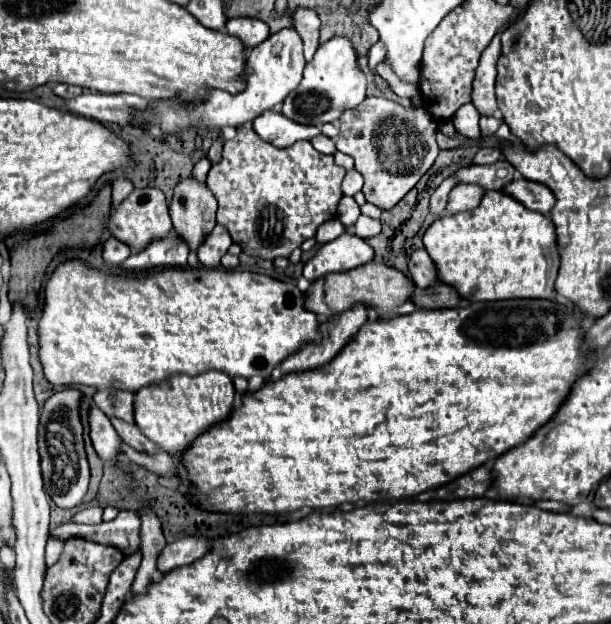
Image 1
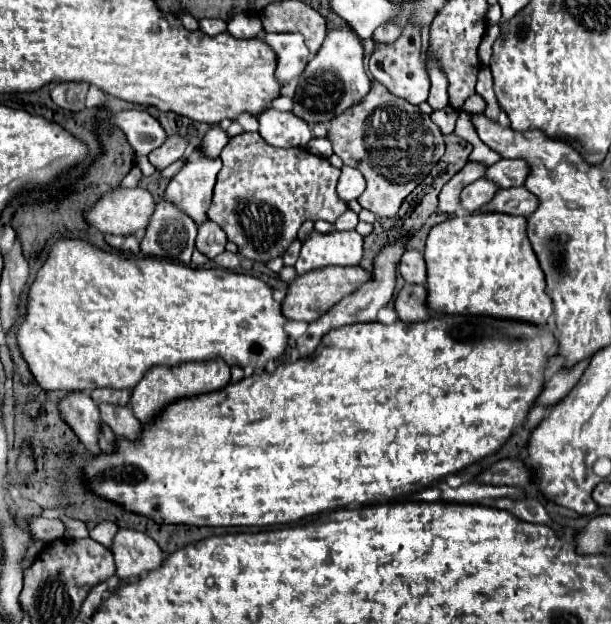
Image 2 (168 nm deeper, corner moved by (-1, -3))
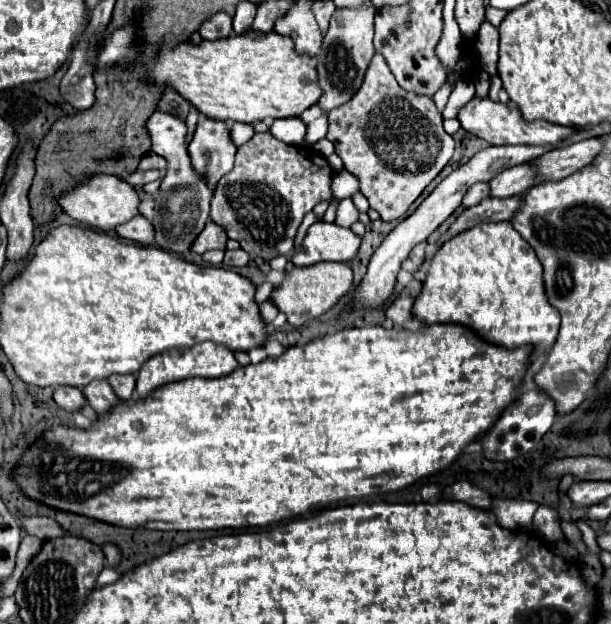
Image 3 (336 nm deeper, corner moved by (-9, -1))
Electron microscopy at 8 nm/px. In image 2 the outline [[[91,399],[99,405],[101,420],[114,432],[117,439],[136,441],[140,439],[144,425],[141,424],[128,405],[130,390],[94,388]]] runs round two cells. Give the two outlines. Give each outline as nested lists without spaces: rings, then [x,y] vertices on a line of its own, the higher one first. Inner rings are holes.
[[[94,388],[89,392],[91,399],[98,405],[112,404],[114,406],[125,406],[130,402],[130,390],[114,390],[113,388]]]
[[[103,403],[99,405],[99,410],[104,425],[114,432],[117,439],[140,439],[144,425],[133,415],[129,405],[114,406]]]

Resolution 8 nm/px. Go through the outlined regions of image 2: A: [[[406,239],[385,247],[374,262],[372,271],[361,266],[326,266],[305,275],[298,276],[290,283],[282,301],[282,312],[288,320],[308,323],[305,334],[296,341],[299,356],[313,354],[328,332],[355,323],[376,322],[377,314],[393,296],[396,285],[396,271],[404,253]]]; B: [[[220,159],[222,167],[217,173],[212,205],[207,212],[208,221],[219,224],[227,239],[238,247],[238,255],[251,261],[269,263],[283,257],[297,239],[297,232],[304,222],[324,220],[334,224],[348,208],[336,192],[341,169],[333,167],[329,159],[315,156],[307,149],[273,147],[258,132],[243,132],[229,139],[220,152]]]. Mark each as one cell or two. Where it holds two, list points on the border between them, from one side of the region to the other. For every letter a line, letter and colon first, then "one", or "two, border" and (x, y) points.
A: two, border (372, 271), (372, 278), (369, 281), (349, 295), (344, 295), (322, 315), (308, 323)
B: one

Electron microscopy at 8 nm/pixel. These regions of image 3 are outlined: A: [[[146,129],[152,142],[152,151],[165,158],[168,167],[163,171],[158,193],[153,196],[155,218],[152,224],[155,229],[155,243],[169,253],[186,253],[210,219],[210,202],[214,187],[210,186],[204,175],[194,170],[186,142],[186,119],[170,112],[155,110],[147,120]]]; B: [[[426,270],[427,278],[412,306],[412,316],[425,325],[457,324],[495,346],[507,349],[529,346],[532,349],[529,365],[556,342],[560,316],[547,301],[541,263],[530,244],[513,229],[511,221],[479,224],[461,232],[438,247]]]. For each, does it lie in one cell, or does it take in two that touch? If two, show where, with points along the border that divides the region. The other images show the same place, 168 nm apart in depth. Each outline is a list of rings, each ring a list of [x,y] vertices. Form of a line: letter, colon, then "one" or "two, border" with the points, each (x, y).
A: one
B: one

